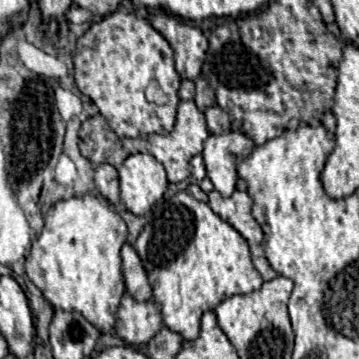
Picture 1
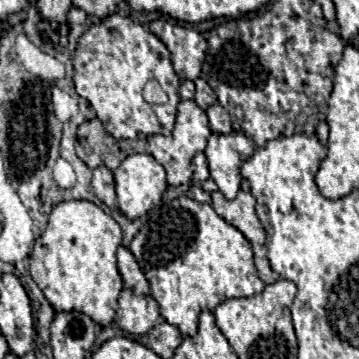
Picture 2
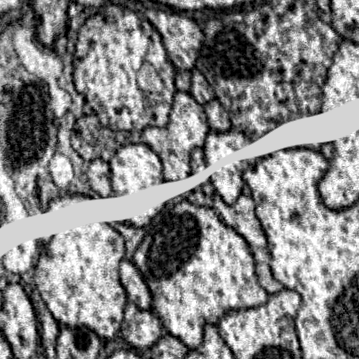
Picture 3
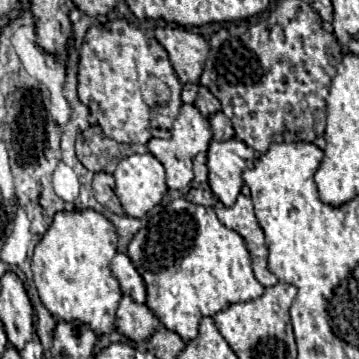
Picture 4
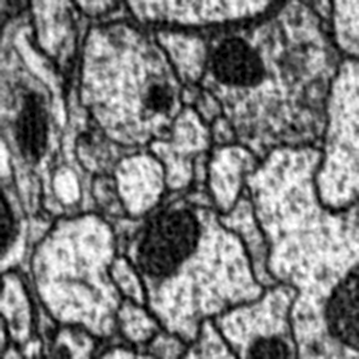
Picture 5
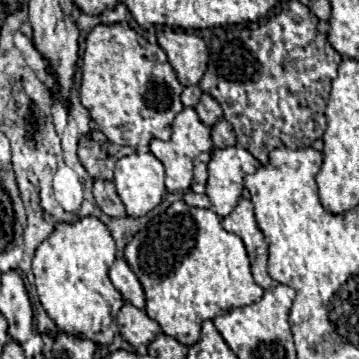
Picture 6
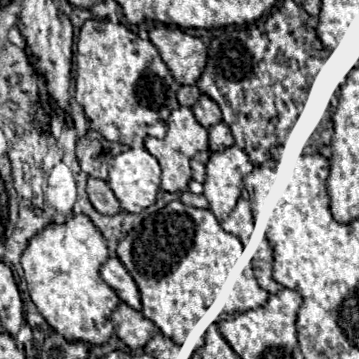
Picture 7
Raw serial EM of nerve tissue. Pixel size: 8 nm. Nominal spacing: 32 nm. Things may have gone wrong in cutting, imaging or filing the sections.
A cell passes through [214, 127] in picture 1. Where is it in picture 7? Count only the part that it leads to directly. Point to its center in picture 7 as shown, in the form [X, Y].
[221, 138]

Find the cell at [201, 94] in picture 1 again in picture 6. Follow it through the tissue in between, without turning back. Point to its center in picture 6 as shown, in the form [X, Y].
[210, 111]

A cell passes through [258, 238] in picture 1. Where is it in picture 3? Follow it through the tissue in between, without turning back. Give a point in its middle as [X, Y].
[242, 218]

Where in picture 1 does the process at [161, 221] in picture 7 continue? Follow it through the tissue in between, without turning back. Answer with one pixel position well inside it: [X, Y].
[193, 257]

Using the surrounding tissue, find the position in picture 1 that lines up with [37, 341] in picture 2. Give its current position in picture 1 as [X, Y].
[36, 341]

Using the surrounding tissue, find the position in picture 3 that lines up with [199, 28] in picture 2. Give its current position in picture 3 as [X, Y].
[193, 15]

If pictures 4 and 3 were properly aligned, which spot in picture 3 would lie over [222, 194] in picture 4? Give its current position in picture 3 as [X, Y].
[223, 196]

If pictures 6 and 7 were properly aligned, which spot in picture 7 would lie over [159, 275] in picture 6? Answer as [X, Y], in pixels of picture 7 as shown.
[155, 273]

